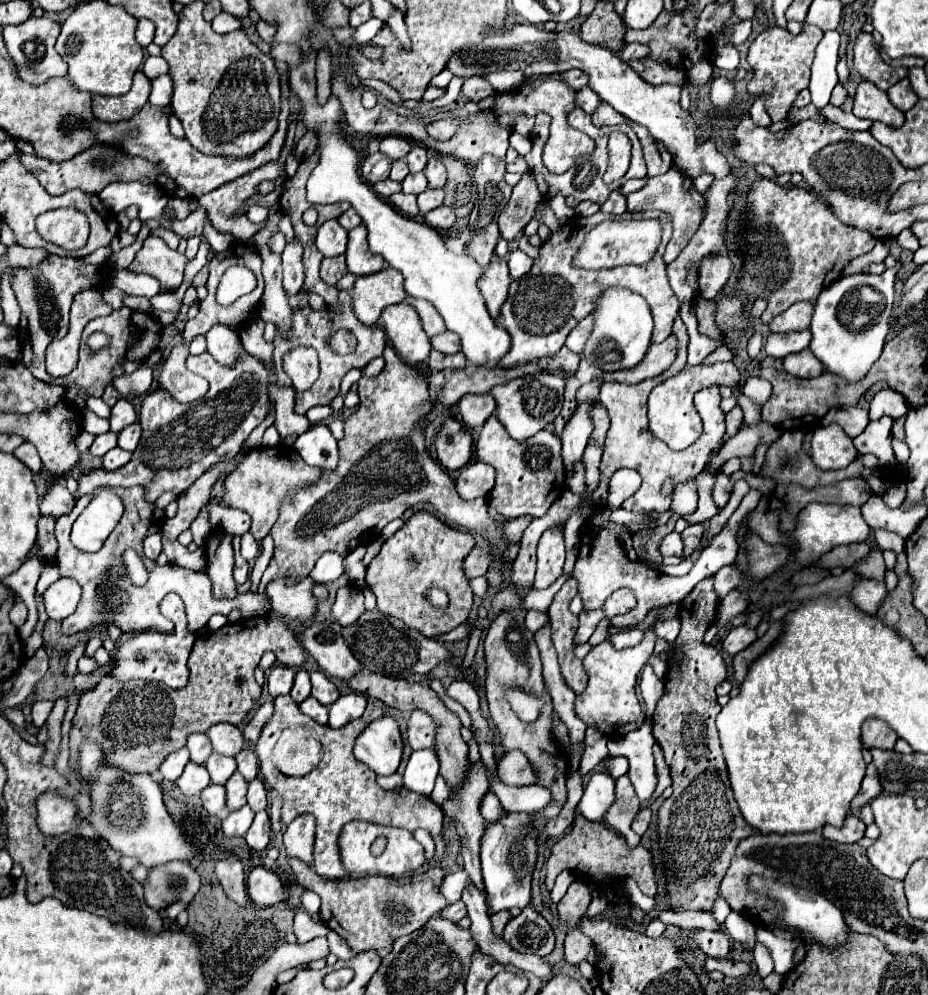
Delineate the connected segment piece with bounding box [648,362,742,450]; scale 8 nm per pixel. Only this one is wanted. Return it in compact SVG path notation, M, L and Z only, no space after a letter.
M716 362L716 364L698 364L698 366L690 366L686 364L682 368L680 374L664 380L662 384L658 384L650 398L648 398L648 418L650 418L650 432L660 438L662 442L666 442L672 450L684 450L688 448L692 442L698 440L698 436L702 434L702 420L694 408L694 394L702 388L708 388L712 384L718 386L738 386L740 384L742 374L738 372L738 368L732 362Z

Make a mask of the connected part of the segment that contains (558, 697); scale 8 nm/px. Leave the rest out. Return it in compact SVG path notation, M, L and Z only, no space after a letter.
M546 624L542 630L538 630L534 634L536 644L540 648L540 658L542 658L542 676L544 676L544 684L552 696L554 702L554 710L558 712L560 720L568 726L570 730L570 738L575 745L582 742L585 737L587 726L584 726L576 714L574 714L574 690L570 686L566 686L562 674L560 674L560 666L558 666L558 658L556 658L556 650L554 644L550 640L550 626Z

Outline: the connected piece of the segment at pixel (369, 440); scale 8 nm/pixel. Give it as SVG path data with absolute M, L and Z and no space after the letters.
M386 346L386 350L384 350L384 360L386 360L386 368L382 370L382 374L378 378L372 378L372 380L362 378L360 380L360 392L358 392L360 404L344 420L344 438L338 442L338 452L340 452L338 466L334 470L322 470L318 484L290 490L284 496L284 500L280 502L280 516L270 530L270 536L274 538L274 556L260 580L260 588L258 588L260 596L266 596L266 586L276 578L284 578L284 576L290 580L306 578L310 574L310 570L314 568L316 560L324 552L338 552L338 554L346 556L348 552L356 550L358 546L370 544L372 538L380 536L382 528L388 522L400 518L414 504L428 502L434 506L434 510L438 514L446 516L446 520L450 520L458 526L464 526L472 532L486 530L490 538L498 538L498 532L494 528L496 522L488 516L486 502L482 498L476 498L470 502L462 500L458 496L448 472L430 458L430 454L424 446L424 430L418 430L416 426L434 408L434 402L430 400L430 394L428 394L428 384L416 372L416 368L404 364L390 346Z

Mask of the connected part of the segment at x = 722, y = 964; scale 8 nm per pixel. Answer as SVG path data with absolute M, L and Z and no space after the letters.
M708 958L706 960L706 968L708 970L720 970L724 976L730 978L738 978L750 972L750 966L746 962L732 962L732 960L716 960L716 958Z

